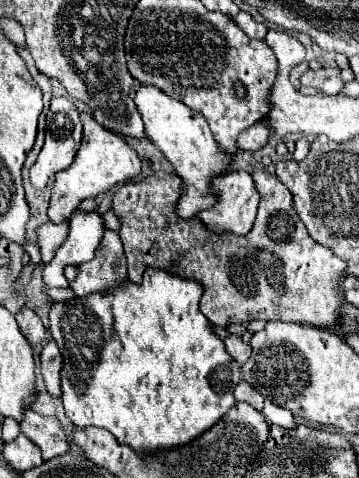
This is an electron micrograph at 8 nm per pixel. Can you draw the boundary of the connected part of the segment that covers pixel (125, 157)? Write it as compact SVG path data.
M86 112L80 114L80 120L82 120L82 126L84 126L80 150L78 150L72 166L68 170L56 174L56 182L54 182L54 190L52 190L48 218L52 222L56 222L56 224L62 222L62 220L68 220L72 210L80 204L80 200L92 198L92 196L96 196L100 192L106 192L112 186L124 184L124 182L128 182L128 180L132 180L134 176L140 174L140 158L126 144L126 140L122 136L102 128Z

